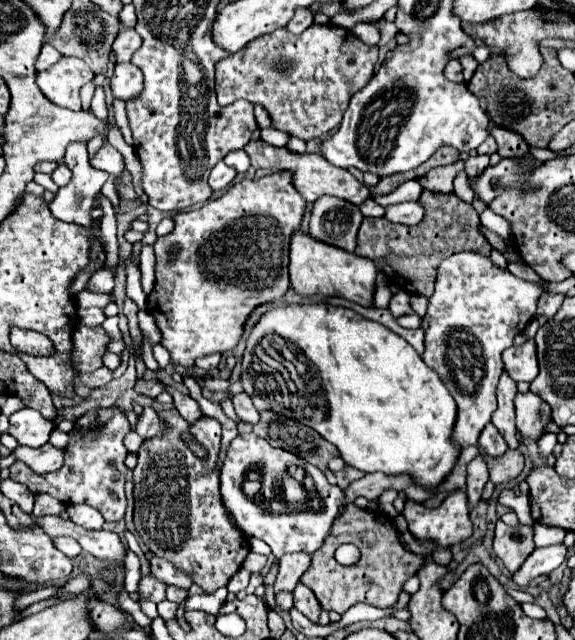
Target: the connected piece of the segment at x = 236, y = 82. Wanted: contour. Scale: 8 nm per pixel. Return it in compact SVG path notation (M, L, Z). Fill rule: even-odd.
M312 24L302 36L288 36L280 28L216 64L216 94L220 106L238 98L260 104L268 110L274 128L310 140L340 126L352 94L372 78L376 60L378 46L364 44L346 28Z

